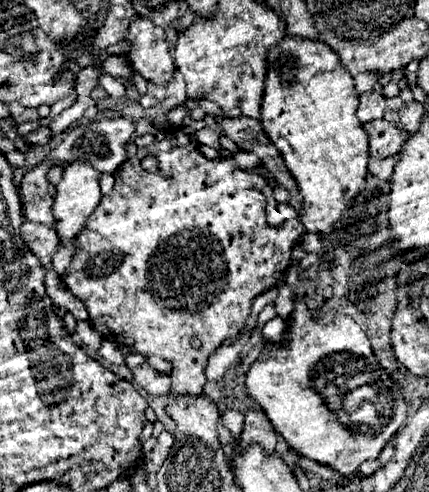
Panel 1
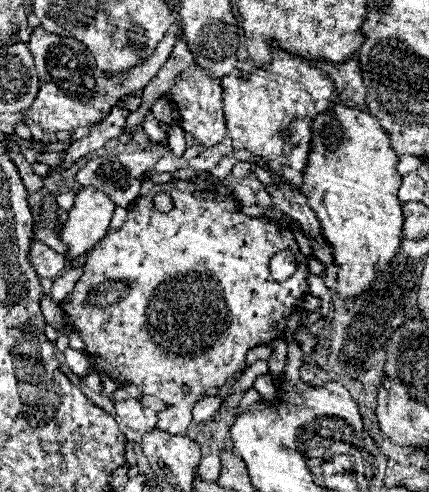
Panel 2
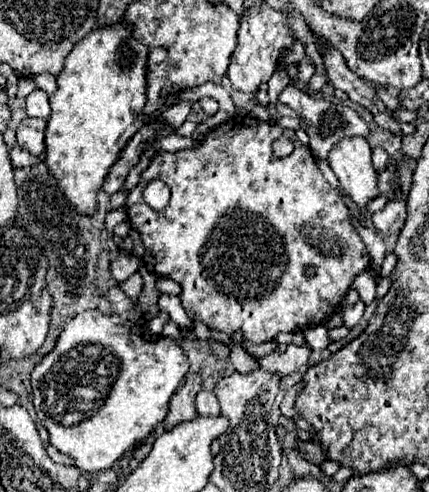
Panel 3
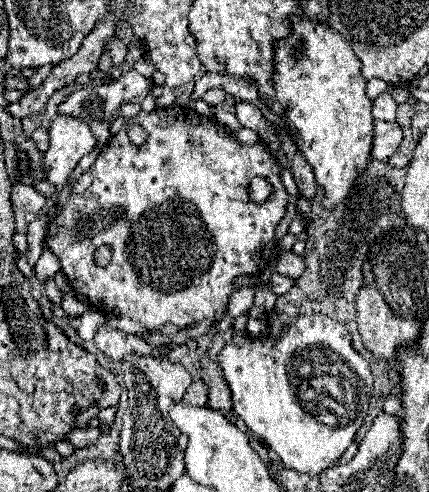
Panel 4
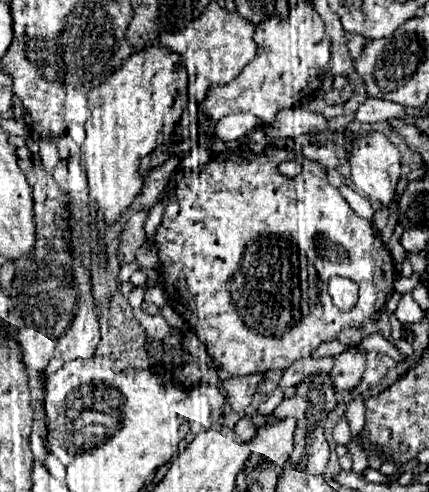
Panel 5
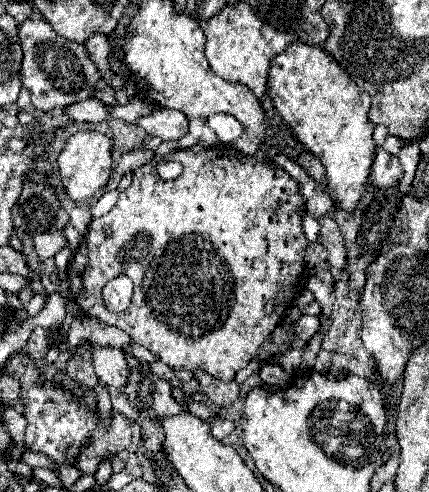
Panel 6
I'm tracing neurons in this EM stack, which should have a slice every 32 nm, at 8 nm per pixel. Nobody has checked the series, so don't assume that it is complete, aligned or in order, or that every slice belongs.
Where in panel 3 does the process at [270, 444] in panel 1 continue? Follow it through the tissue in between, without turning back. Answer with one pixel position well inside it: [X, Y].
[181, 407]

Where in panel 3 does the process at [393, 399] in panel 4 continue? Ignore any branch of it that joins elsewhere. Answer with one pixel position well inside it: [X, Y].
[3, 398]

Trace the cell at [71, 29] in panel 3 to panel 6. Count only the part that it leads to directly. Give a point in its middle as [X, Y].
[386, 14]

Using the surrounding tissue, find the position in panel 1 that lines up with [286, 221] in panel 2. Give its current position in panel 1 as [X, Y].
[250, 156]

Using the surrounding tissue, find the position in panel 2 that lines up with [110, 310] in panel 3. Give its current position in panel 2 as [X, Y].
[315, 383]

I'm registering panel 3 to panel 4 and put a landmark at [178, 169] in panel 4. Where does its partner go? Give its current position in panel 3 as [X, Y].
[239, 179]

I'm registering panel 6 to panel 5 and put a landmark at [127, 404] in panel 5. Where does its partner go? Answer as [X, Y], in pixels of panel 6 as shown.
[303, 419]

